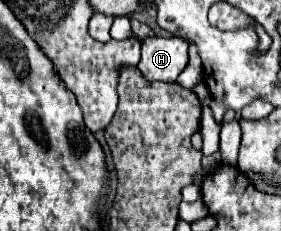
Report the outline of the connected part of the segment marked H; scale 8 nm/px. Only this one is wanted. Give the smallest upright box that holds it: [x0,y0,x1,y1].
[137,36,187,82]

